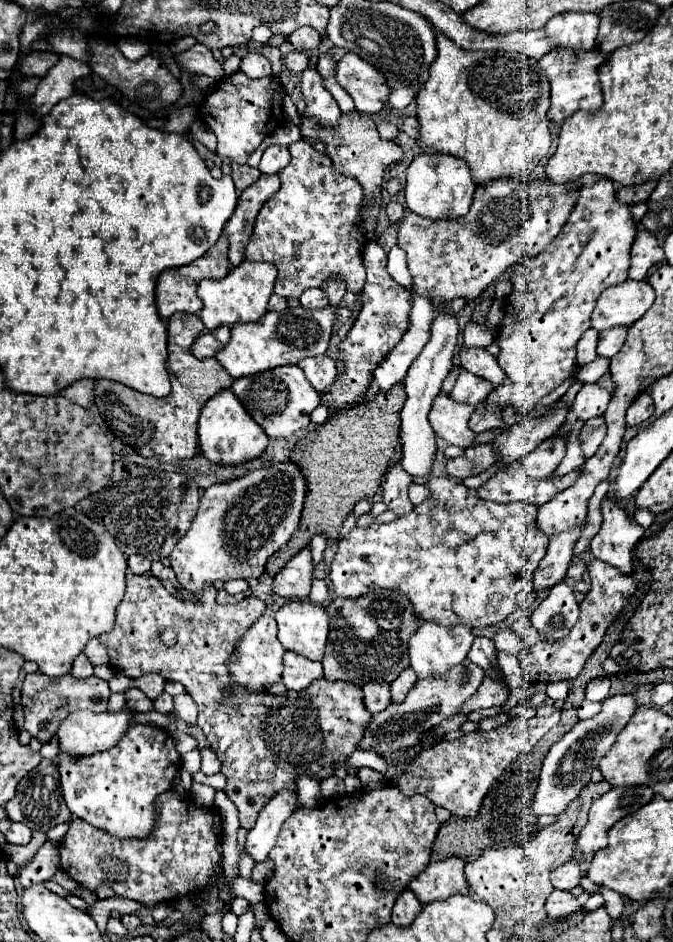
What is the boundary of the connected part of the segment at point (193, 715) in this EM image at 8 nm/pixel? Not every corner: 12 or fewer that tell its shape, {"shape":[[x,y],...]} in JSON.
{"shape":[[176,695],[174,709],[186,721],[196,725],[198,707],[190,695]]}

